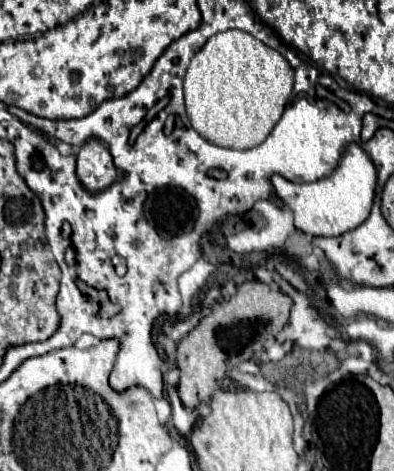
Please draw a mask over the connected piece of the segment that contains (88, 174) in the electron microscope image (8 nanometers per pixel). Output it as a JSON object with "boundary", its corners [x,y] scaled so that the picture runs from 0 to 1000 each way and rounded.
{"boundary":[[[221,297],[195,323],[195,374],[226,408],[251,408],[272,399],[297,365],[277,318],[246,297]]]}

